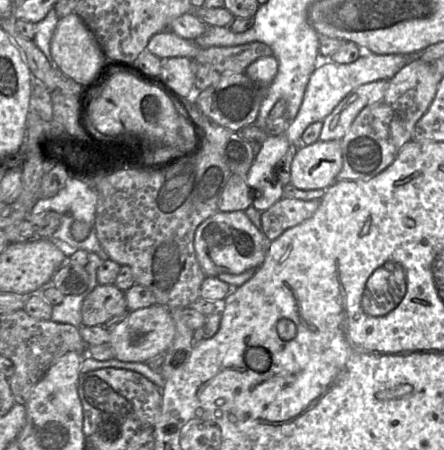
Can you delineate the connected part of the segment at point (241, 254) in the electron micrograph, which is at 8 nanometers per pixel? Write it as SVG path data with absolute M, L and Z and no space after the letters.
M217 211L205 219L194 234L194 250L205 276L221 273L240 274L258 268L264 261L271 241L254 226L244 211Z

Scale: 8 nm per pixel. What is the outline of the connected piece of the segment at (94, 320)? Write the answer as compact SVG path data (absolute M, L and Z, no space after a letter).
M98 284L84 299L82 325L96 326L127 310L125 291L115 284Z

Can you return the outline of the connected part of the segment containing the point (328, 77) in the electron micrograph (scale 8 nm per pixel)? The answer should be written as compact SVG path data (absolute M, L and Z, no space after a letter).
M363 51L356 61L348 64L339 64L328 59L322 59L309 79L296 117L284 133L290 144L296 146L297 149L303 147L305 144L302 143L301 136L310 124L324 120L339 102L358 86L375 80L391 79L409 62L410 57L413 56L374 54Z

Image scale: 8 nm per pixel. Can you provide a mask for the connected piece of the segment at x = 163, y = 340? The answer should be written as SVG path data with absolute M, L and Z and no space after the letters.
M155 304L129 311L123 321L107 328L110 331L108 343L114 352L114 358L124 362L144 363L159 353L166 353L175 335L175 325L169 309L161 304Z

